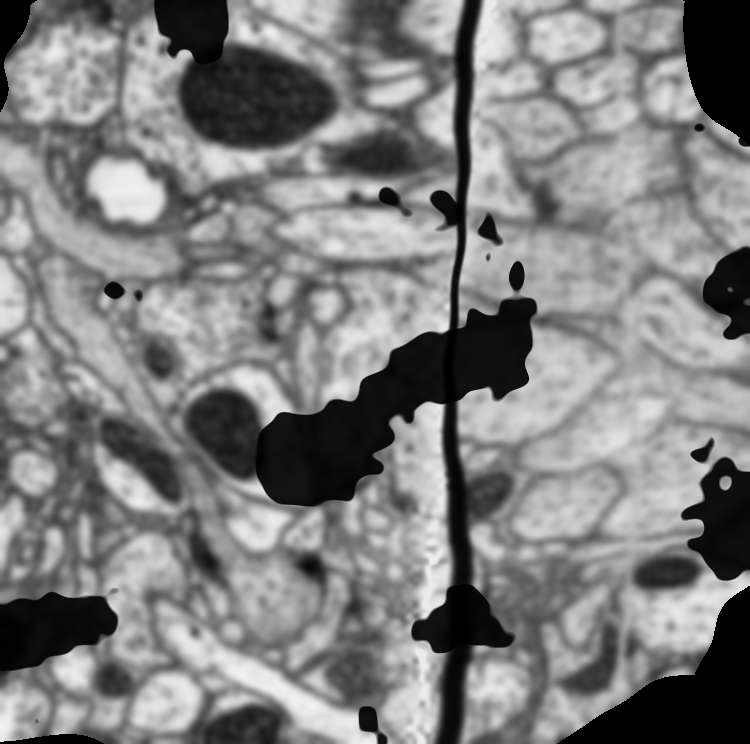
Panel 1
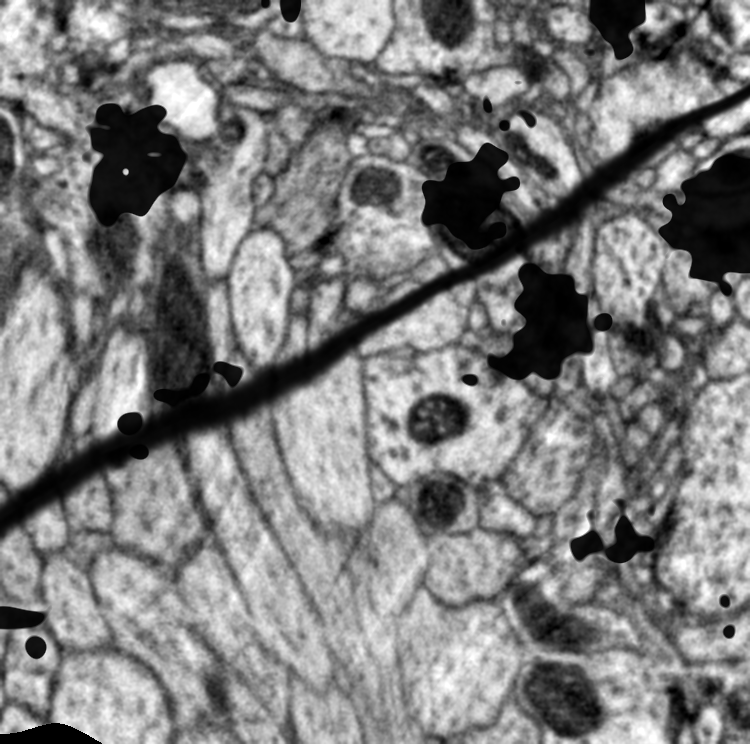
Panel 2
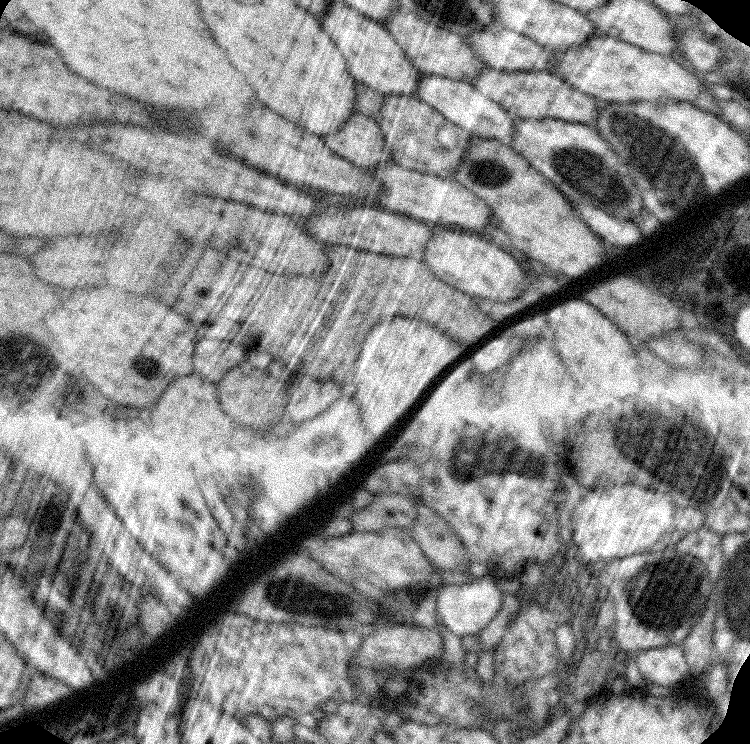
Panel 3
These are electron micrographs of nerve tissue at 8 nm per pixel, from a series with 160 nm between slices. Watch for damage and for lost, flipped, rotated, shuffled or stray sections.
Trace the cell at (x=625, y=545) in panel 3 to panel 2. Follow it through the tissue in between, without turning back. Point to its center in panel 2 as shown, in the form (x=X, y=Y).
(x=344, y=8)

